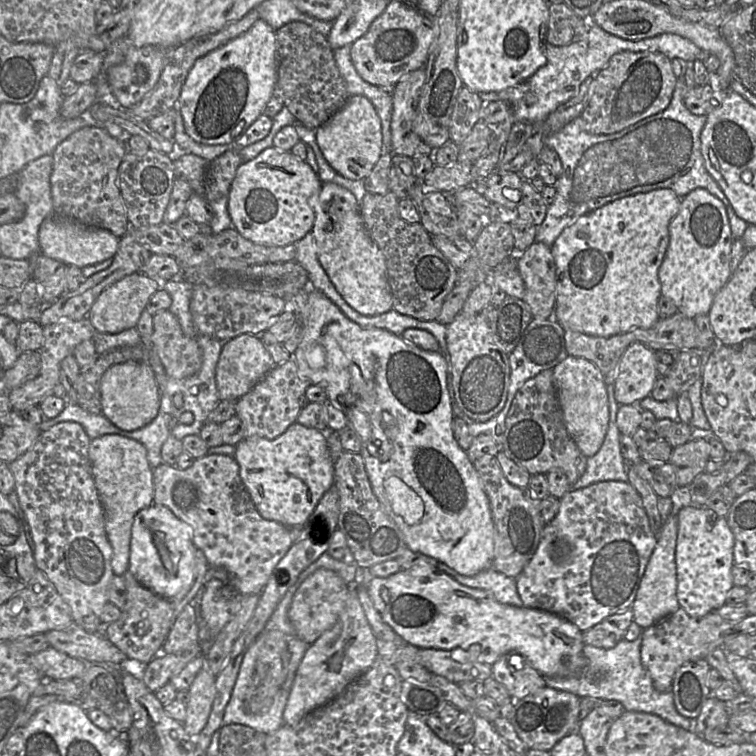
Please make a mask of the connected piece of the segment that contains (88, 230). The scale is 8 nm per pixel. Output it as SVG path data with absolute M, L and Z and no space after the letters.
M54 214L46 217L39 229L39 245L41 253L67 265L80 268L94 265L109 258L114 258L120 238L106 229L86 226L69 218Z

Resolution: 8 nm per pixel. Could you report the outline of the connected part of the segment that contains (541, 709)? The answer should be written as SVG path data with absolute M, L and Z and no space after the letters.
M545 686L544 688L514 701L511 722L528 749L551 751L555 744L571 732L580 722L581 698L576 694Z

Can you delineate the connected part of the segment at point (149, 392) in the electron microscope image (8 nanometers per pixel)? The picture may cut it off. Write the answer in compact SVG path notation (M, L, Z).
M128 361L109 367L101 378L101 413L115 426L133 431L149 424L158 414L160 392L147 362Z

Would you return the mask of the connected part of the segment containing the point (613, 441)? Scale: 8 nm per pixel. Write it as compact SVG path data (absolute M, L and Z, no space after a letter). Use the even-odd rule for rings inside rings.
M614 386L606 387L609 401L609 426L601 448L593 456L588 457L585 472L571 486L571 489L581 489L593 483L604 481L628 482L625 459L620 448L620 431L616 416L620 404L614 396Z

